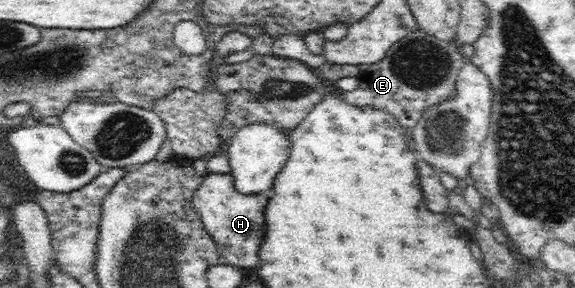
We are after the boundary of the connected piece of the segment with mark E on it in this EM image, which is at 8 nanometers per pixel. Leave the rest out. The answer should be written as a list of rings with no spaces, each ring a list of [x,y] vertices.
[[[419,29],[393,43],[379,62],[368,64],[358,74],[359,85],[353,91],[343,91],[347,103],[371,105],[391,113],[405,129],[419,122],[425,108],[436,105],[456,93],[458,72],[467,61],[456,41],[445,41]]]

